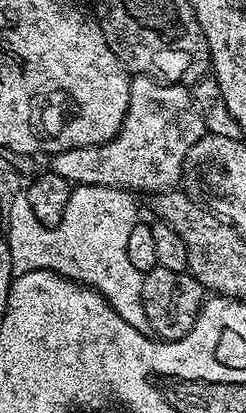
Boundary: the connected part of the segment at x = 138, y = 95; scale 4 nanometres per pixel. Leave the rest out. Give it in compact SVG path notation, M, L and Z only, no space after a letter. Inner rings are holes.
M137 75L131 79L131 88L129 89L129 105L127 106L127 115L123 118L123 124L119 130L118 135L114 139L109 140L107 143L100 143L98 147L74 147L68 151L60 151L58 155L54 156L50 160L50 170L56 171L61 177L65 177L73 185L83 184L85 186L107 186L116 187L122 191L128 191L130 193L138 193L137 191L147 191L146 193L154 193L156 191L170 191L182 180L183 166L185 161L189 157L189 151L193 149L201 137L208 134L206 127L206 119L204 118L204 112L195 108L195 99L186 91L186 86L178 83L165 83L149 75Z

